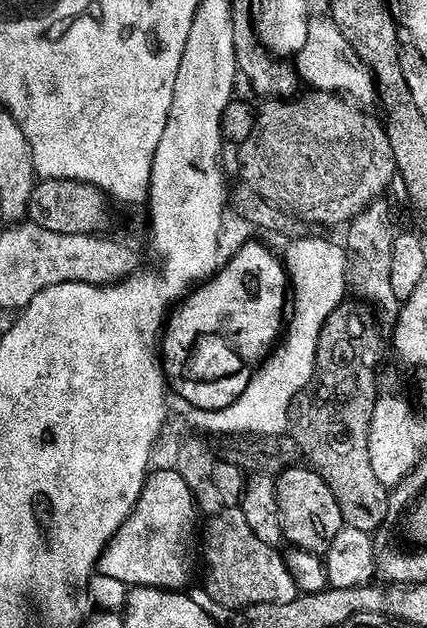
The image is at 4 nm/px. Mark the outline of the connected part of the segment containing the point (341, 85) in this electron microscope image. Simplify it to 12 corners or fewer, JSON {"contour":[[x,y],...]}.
{"contour":[[331,16],[309,20],[299,80],[364,107],[376,82]]}

